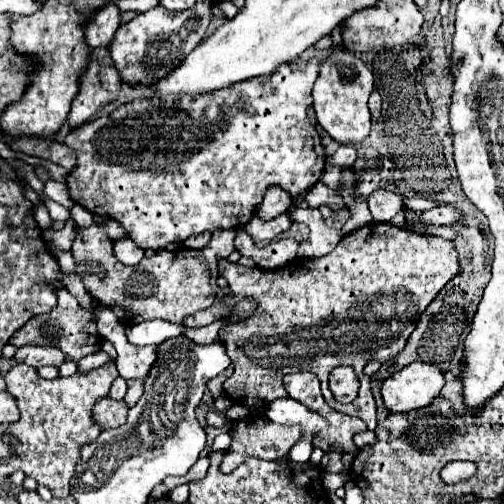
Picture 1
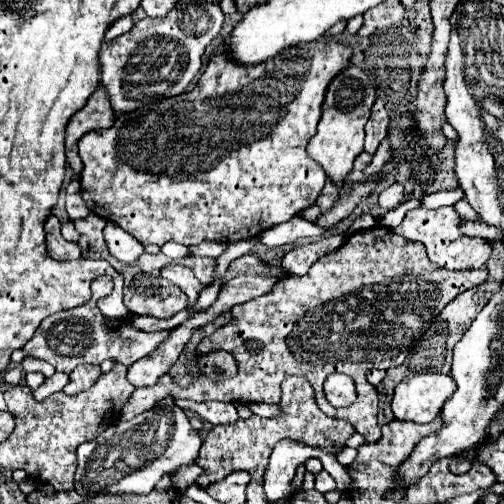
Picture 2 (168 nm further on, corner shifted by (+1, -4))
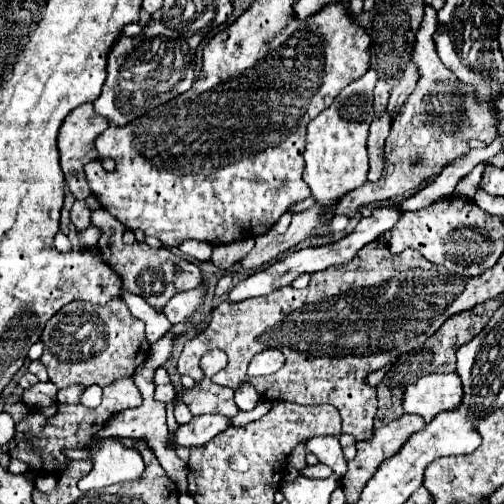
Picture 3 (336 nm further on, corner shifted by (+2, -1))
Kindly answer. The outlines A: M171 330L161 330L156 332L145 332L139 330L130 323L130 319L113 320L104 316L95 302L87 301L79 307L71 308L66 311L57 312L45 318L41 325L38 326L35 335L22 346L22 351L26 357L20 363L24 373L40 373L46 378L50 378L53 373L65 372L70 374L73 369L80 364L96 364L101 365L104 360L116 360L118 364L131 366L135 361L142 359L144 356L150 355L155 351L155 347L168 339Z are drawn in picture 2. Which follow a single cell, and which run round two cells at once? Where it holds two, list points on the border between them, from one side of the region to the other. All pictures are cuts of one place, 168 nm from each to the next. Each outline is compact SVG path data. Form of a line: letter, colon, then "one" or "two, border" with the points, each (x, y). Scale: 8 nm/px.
A: two, border (26, 355), (28, 354), (46, 361), (55, 371)

